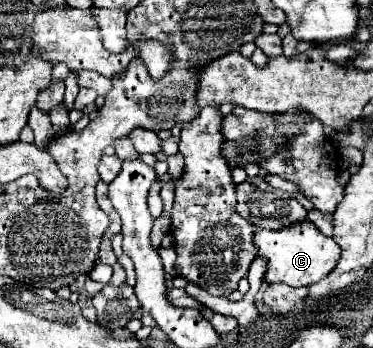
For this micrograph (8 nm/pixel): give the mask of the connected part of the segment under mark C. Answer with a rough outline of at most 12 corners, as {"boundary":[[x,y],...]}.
{"boundary":[[312,221],[252,235],[266,283],[308,287],[340,249]]}

